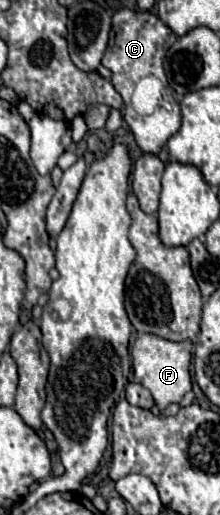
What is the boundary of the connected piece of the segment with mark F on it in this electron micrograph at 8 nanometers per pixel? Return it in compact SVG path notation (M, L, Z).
M140 334L132 346L132 370L134 382L140 382L146 390L150 390L158 410L162 412L168 404L180 402L186 392L192 390L190 380L190 358L192 358L192 342L172 342L160 338L156 334Z

